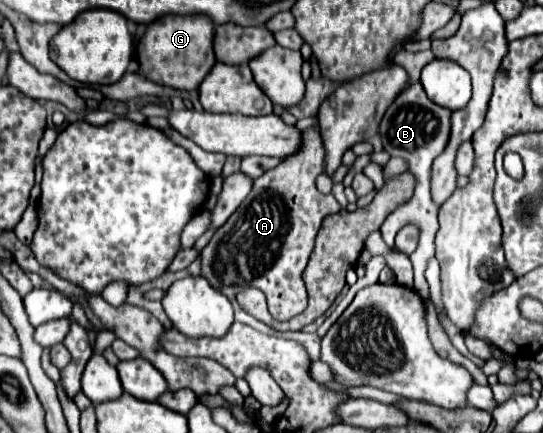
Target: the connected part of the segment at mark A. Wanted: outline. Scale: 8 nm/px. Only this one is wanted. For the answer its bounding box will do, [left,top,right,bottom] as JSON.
[200,126,340,320]

